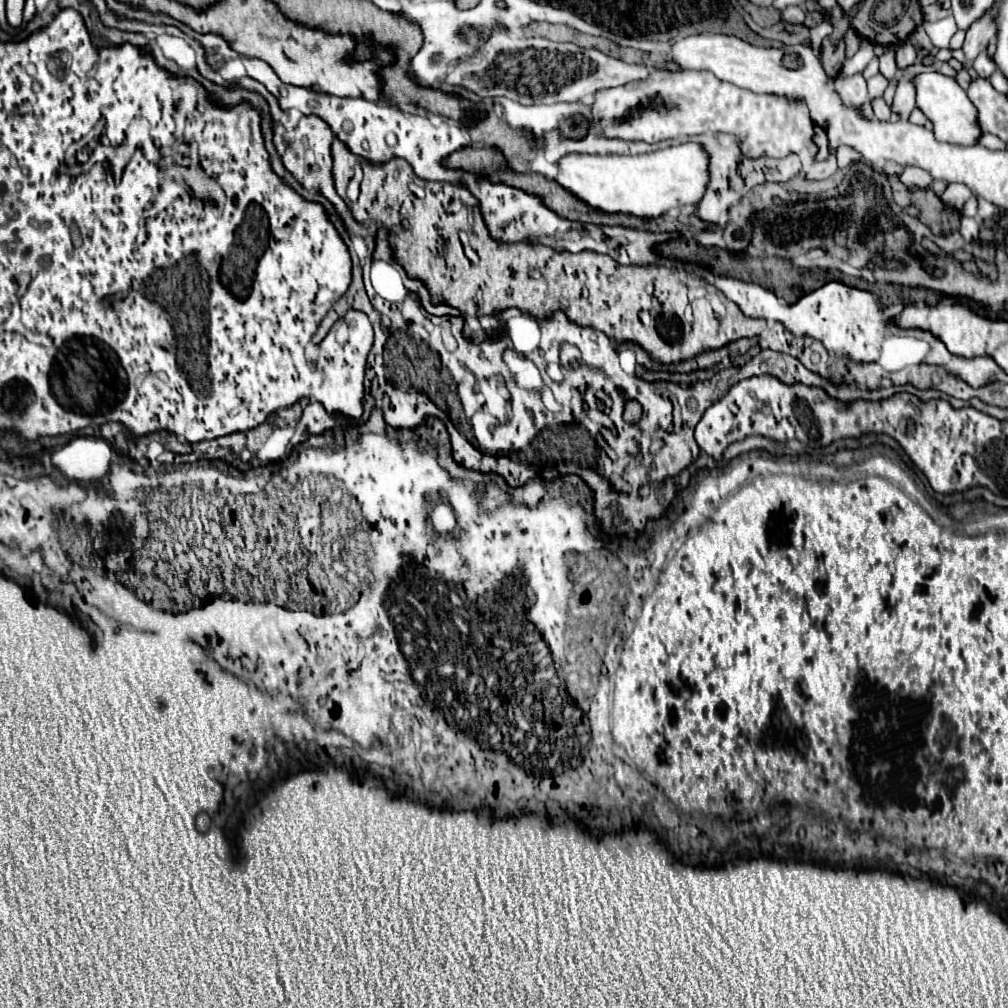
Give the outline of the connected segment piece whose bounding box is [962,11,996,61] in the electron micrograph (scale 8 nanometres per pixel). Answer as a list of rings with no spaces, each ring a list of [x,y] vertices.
[[[990,11],[976,19],[968,29],[966,29],[966,39],[962,43],[962,53],[968,61],[974,61],[980,51],[984,51],[990,43],[990,39],[996,35],[996,23],[990,23]]]

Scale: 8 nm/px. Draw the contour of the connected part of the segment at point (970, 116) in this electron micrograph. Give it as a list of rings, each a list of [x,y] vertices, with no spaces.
[[[922,71],[912,79],[912,83],[916,87],[916,107],[932,121],[934,137],[938,141],[952,143],[952,145],[974,145],[974,143],[978,143],[978,137],[980,137],[982,131],[974,129],[974,105],[970,105],[966,91],[956,83],[954,77],[946,77],[946,75],[936,73],[936,71]]]

